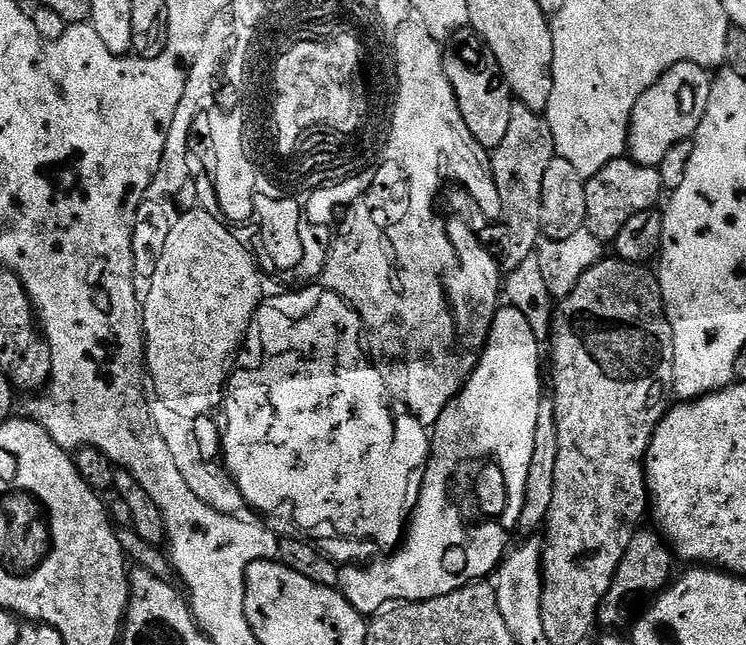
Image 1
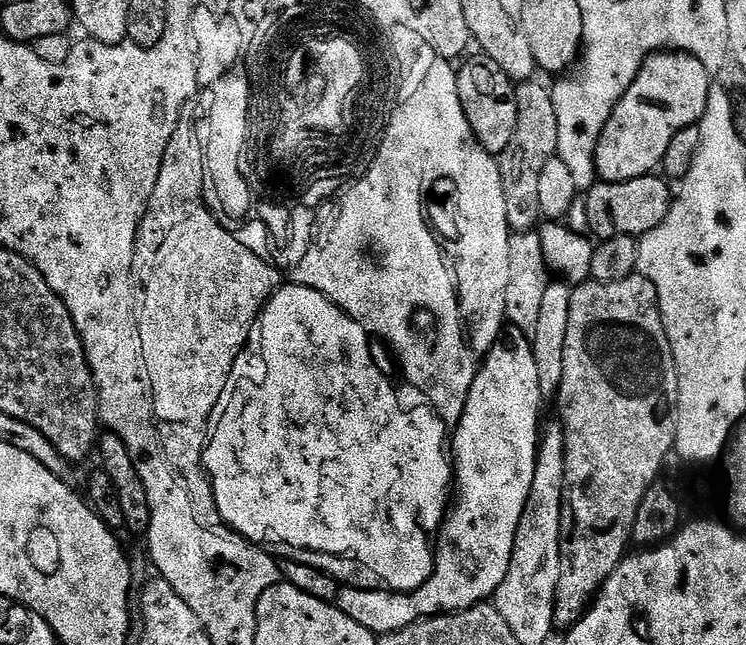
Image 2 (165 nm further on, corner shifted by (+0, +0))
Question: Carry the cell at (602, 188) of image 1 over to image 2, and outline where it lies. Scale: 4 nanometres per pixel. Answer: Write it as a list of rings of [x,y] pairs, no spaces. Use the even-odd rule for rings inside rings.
[[[653,174],[634,178],[626,182],[597,182],[587,189],[587,223],[600,238],[612,236],[632,236],[639,238],[657,228],[666,218],[674,199],[673,189],[668,189],[669,181]]]

